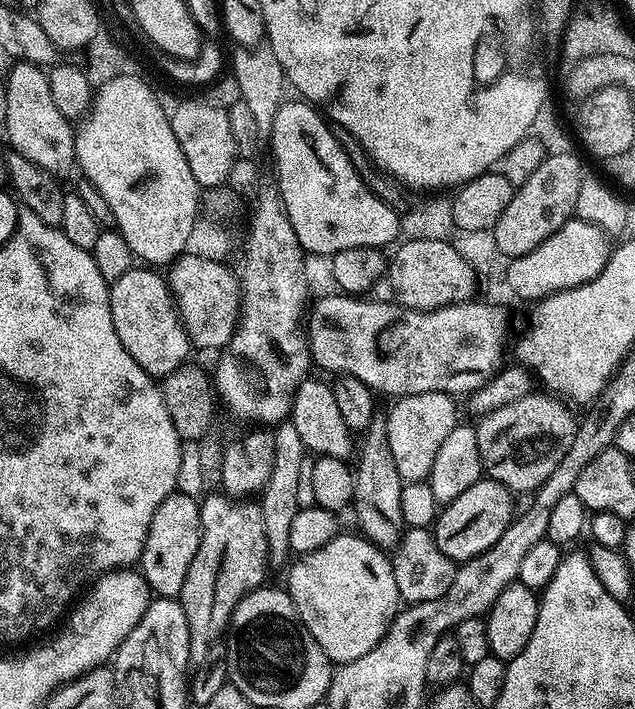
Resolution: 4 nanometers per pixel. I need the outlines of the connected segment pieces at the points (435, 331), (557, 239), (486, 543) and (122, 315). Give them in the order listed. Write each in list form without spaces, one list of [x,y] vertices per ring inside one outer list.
[[[343,294],[344,296],[324,296],[320,301],[313,303],[310,308],[310,315],[306,320],[306,331],[312,349],[312,362],[318,369],[325,368],[328,372],[336,372],[335,374],[345,374],[358,378],[373,393],[381,394],[386,392],[391,398],[399,398],[409,396],[410,394],[426,394],[427,392],[446,392],[449,396],[459,397],[459,392],[463,394],[471,394],[479,390],[480,387],[495,376],[500,371],[504,360],[504,343],[508,340],[508,312],[500,304],[479,304],[476,298],[473,298],[463,304],[448,304],[444,308],[433,308],[430,312],[421,312],[405,308],[399,303],[383,304],[382,301],[364,300],[368,298],[357,298],[352,294]]]
[[[579,218],[568,220],[546,242],[542,242],[530,254],[513,256],[506,264],[508,288],[520,300],[539,302],[555,292],[570,290],[590,282],[606,266],[610,255],[609,233]]]
[[[482,478],[470,486],[454,502],[439,509],[434,525],[436,545],[453,562],[472,560],[478,554],[490,550],[498,538],[511,526],[513,515],[513,495],[511,490],[497,480]]]
[[[133,266],[122,278],[111,281],[108,297],[114,330],[118,330],[118,342],[126,346],[126,354],[130,354],[148,376],[163,378],[186,363],[190,345],[167,279],[156,272],[159,271],[148,266]]]

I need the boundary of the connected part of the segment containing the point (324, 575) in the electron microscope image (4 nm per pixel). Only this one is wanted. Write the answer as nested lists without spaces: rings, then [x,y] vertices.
[[[337,534],[322,550],[303,553],[300,561],[287,569],[286,583],[306,630],[314,634],[314,642],[336,666],[374,650],[402,604],[391,559],[363,535],[344,535]]]

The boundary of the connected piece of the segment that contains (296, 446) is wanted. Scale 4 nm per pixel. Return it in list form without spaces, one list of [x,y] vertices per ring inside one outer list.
[[[284,422],[272,432],[274,438],[274,470],[270,472],[270,482],[266,482],[263,492],[258,496],[258,507],[262,514],[262,526],[266,530],[266,546],[268,547],[268,563],[289,563],[288,556],[292,552],[290,546],[290,522],[294,522],[294,514],[301,508],[298,502],[298,481],[302,474],[302,458],[306,449],[295,426]]]

